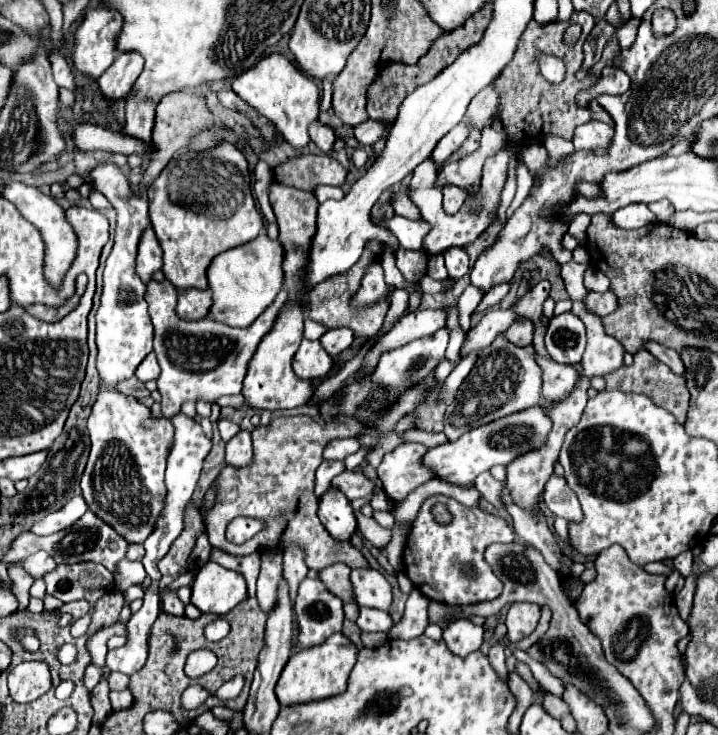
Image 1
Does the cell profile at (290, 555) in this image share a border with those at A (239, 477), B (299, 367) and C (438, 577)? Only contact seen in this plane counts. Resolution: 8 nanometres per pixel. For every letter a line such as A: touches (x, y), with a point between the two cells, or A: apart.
A: touches (304, 552)
B: apart
C: apart

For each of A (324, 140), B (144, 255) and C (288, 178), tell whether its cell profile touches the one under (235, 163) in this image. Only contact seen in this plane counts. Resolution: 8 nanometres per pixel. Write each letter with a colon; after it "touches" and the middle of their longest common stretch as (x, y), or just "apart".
A: apart
B: touches (159, 244)
C: apart

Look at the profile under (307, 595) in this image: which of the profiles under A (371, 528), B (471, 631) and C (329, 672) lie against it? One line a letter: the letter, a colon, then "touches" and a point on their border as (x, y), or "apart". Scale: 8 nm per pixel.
A: apart
B: apart
C: touches (318, 643)

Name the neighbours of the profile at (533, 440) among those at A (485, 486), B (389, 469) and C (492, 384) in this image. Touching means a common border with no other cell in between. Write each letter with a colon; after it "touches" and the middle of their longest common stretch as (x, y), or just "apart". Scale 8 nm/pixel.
A: touches (479, 474)
B: touches (423, 466)
C: touches (492, 421)

